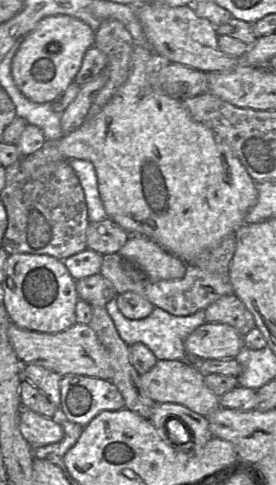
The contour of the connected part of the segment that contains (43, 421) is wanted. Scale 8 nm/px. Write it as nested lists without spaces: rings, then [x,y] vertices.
[[[25,407],[20,411],[19,429],[32,448],[58,443],[64,437],[61,425]]]

